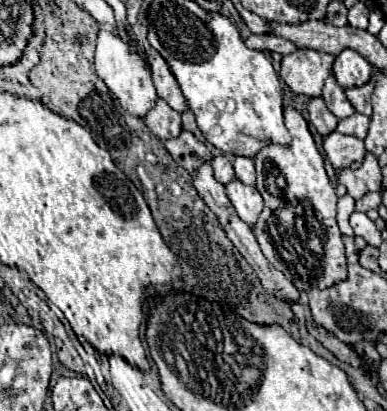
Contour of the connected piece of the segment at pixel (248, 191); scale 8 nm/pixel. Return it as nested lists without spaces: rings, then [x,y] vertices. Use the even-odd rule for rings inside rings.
[[[233,179],[229,185],[225,185],[225,193],[237,211],[239,219],[245,221],[249,227],[257,223],[257,217],[263,209],[263,197],[253,185],[245,185],[239,179]]]

